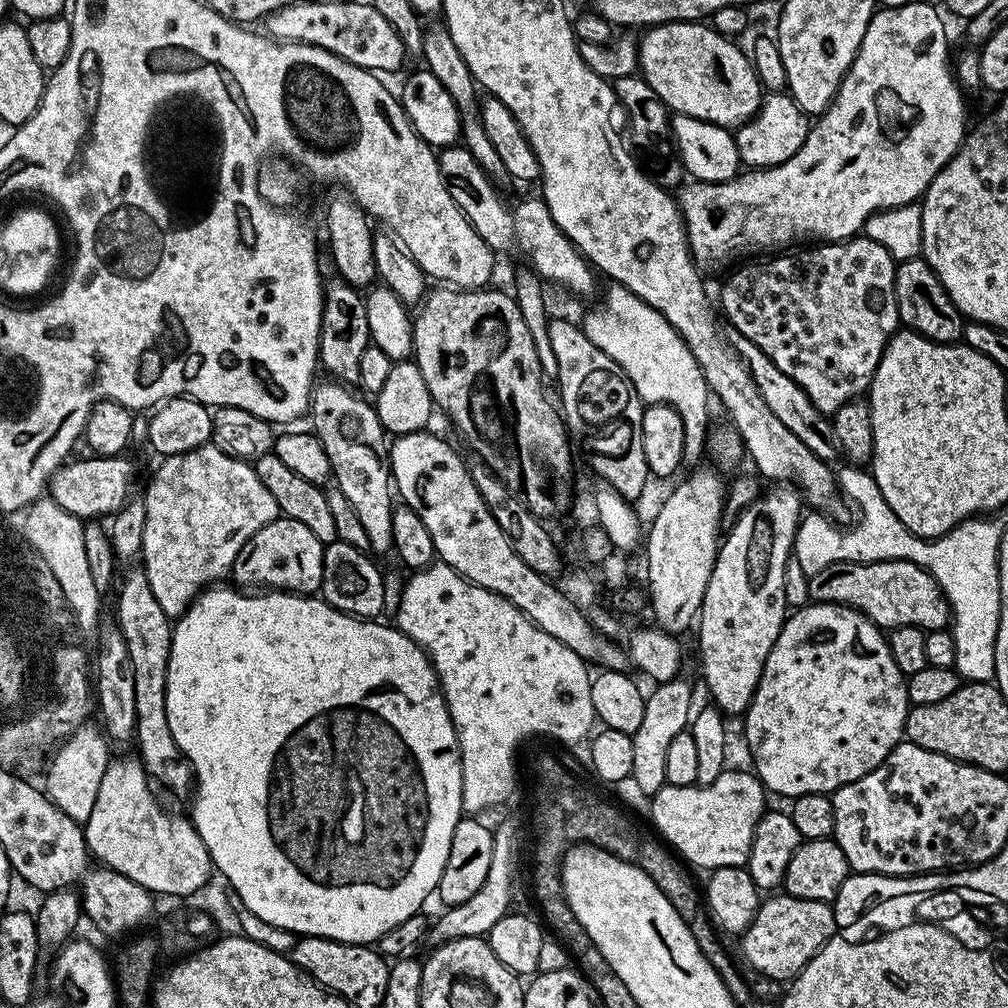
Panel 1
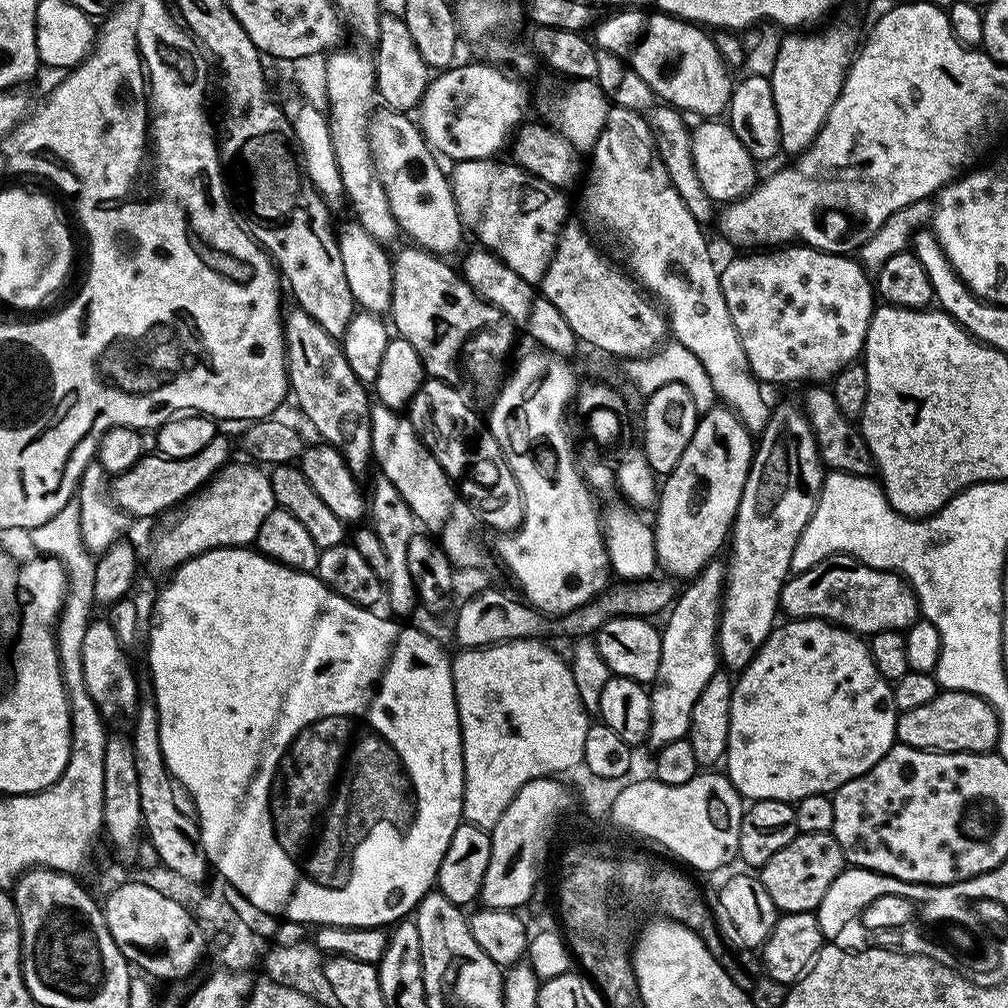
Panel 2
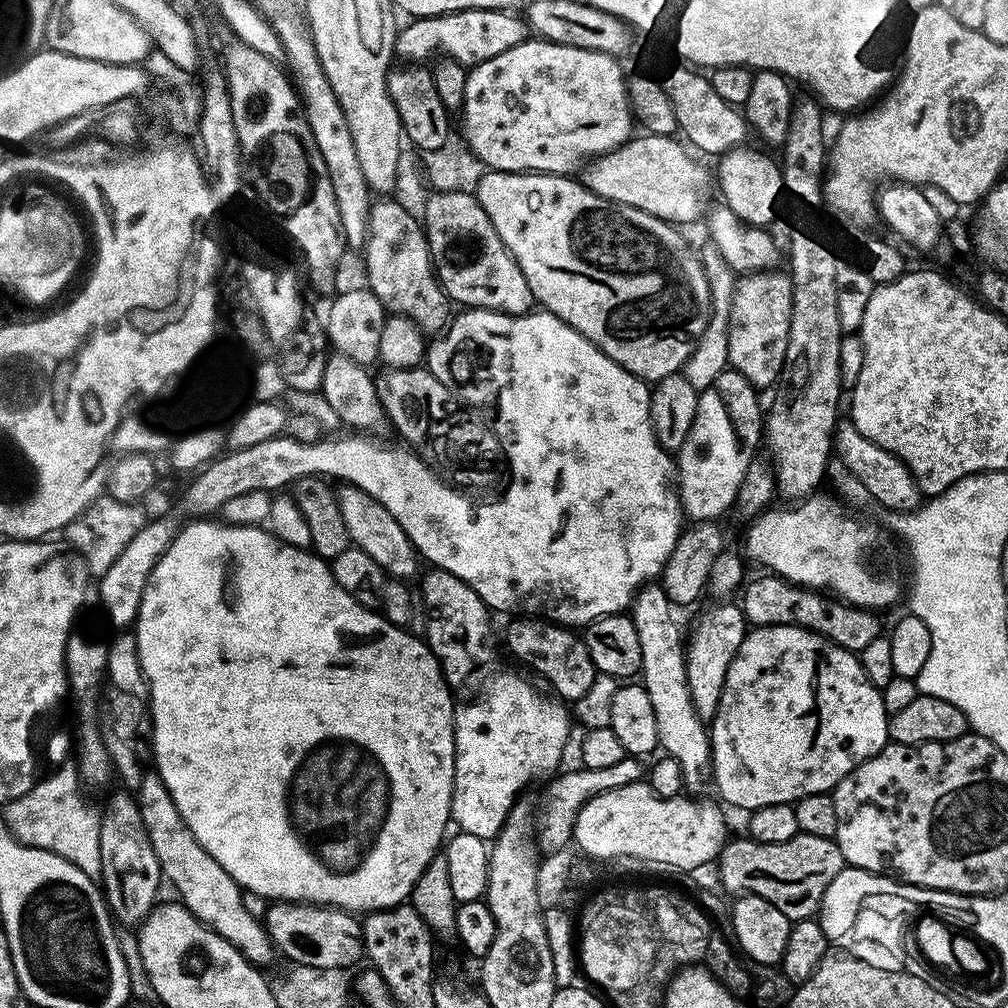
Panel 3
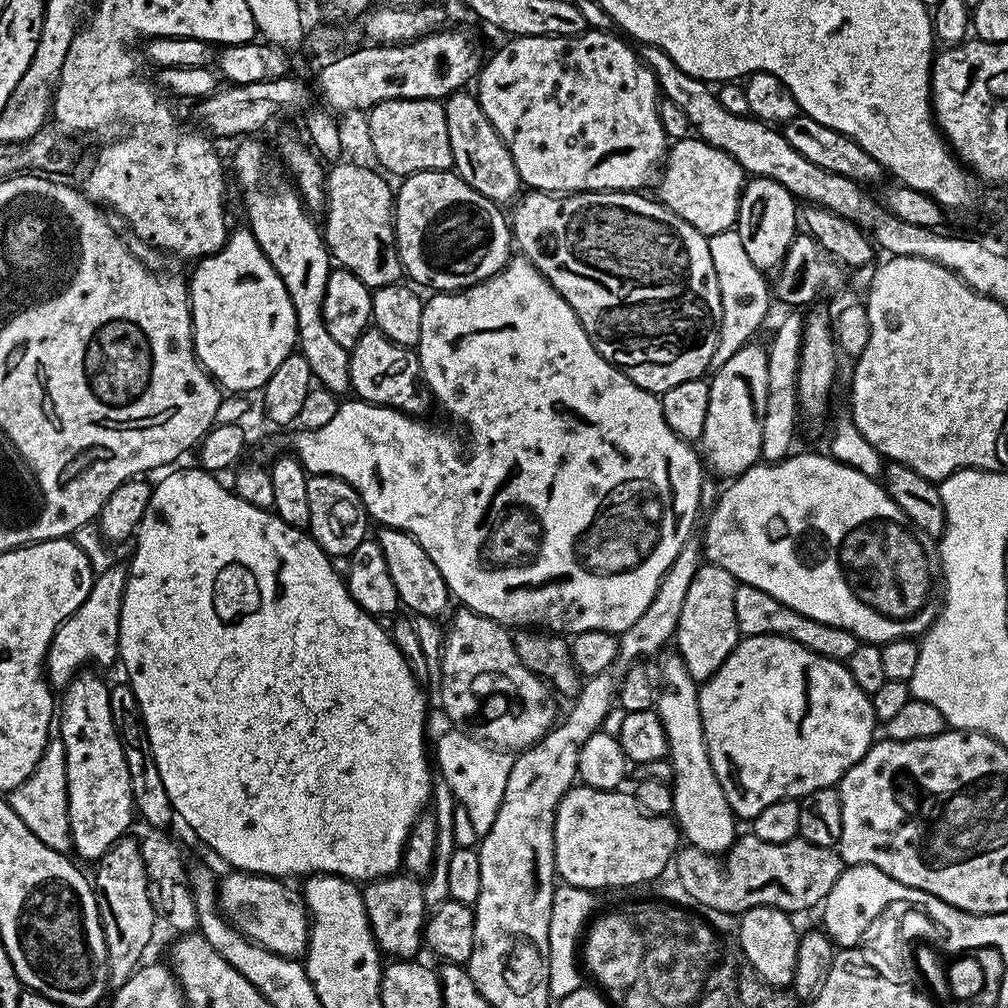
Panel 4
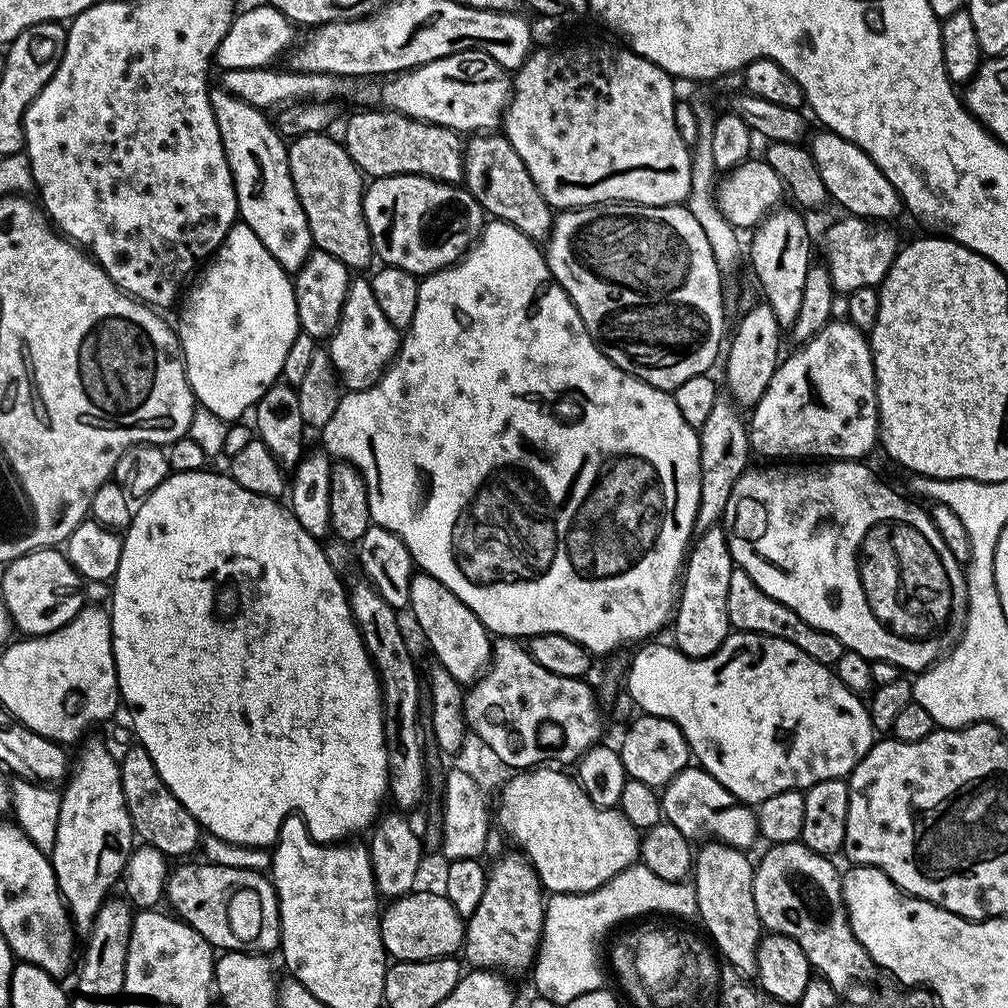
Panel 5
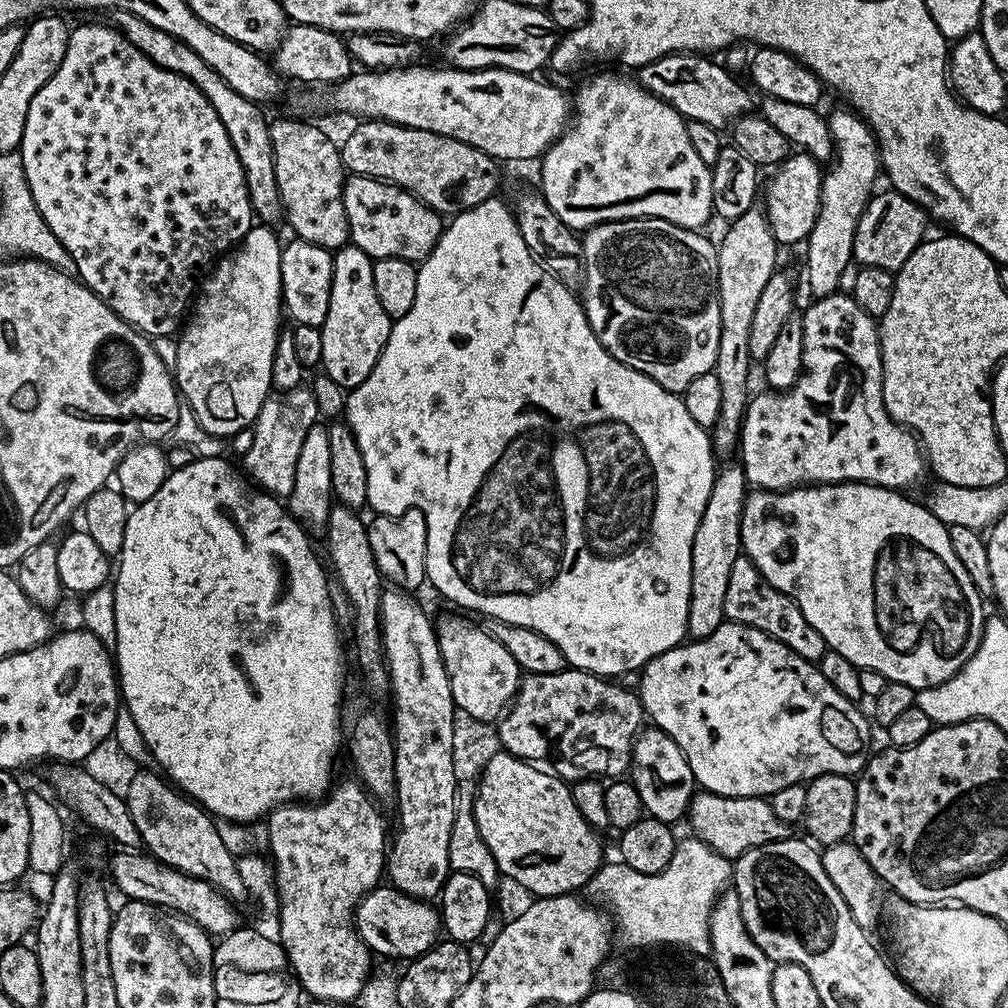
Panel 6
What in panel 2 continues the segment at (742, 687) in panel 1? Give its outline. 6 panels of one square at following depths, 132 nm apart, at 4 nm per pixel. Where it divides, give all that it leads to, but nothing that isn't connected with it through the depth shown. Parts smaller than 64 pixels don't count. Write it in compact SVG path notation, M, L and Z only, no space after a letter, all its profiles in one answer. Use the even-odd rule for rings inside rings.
M780 404L776 408L776 405L775 405L775 407L771 409L770 415L768 417L767 426L765 426L763 432L759 433L758 443L755 445L754 455L752 457L752 469L750 469L748 472L748 481L746 482L746 486L744 487L744 493L742 494L742 498L740 499L740 505L738 506L738 510L736 511L736 518L732 522L732 530L730 533L730 548L732 544L732 553L730 553L729 556L726 556L726 579L724 581L724 598L720 606L720 631L716 633L716 643L718 645L718 656L719 656L719 659L722 661L723 667L725 669L733 670L732 668L736 668L735 670L743 670L743 668L746 667L748 663L750 663L750 661L753 660L754 657L756 657L757 650L759 650L759 648L762 647L762 645L764 645L764 643L767 642L769 634L771 634L774 625L777 623L776 612L778 616L778 609L780 608L780 591L782 590L782 586L784 585L785 580L787 580L790 575L790 569L792 566L792 555L794 554L794 546L798 542L798 538L802 534L802 530L806 526L806 522L810 522L810 518L812 517L812 512L816 508L816 500L820 496L820 487L822 486L822 482L824 481L825 475L826 475L826 468L820 458L820 449L816 443L816 436L812 432L812 427L810 426L810 422L808 421L807 416L804 415L803 407L796 405L796 408L795 408L795 406L792 404Z

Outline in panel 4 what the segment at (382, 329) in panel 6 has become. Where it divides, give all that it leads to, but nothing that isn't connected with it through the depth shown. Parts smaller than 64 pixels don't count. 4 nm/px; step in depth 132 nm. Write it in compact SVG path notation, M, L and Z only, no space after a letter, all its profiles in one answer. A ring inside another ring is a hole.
M369 326L349 351L348 382L351 391L367 404L383 404L386 408L407 412L409 416L423 417L423 412L434 404L432 393L422 383L419 355L391 344L375 326Z

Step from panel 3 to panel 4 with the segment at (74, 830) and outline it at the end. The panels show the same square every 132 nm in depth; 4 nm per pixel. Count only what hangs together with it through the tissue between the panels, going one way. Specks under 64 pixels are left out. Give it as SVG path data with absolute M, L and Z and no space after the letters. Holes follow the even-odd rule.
M58 738L49 739L48 746L34 774L26 778L7 797L8 805L26 822L26 826L39 840L65 854L73 851L68 813L68 787L66 786L66 754L64 743Z

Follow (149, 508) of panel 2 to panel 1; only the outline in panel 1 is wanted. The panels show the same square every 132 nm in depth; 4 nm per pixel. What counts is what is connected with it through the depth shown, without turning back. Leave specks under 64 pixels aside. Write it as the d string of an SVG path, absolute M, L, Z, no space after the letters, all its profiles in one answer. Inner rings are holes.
M99 456L86 460L72 460L58 469L47 486L51 500L58 502L62 510L75 516L92 520L112 516L121 510L129 499L130 482L134 478L134 466L126 456Z

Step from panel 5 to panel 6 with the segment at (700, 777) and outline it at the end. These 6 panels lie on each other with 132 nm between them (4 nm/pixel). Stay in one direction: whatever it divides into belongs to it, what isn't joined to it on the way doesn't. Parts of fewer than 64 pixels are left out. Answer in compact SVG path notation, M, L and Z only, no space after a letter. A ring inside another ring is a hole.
M700 790L692 798L686 820L696 831L693 832L695 839L706 842L718 854L729 858L763 844L787 840L790 836L789 824L774 814L771 803L763 796L719 796Z

